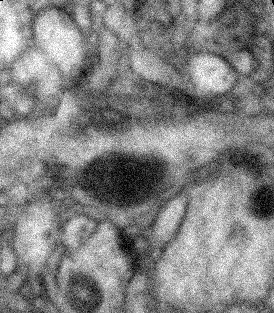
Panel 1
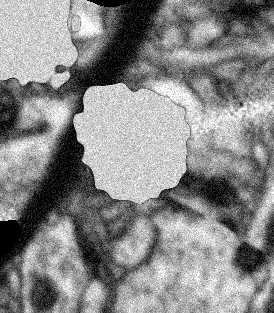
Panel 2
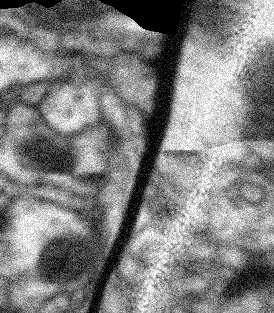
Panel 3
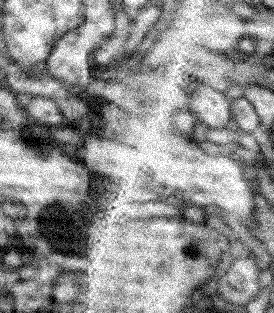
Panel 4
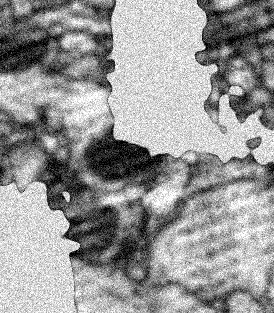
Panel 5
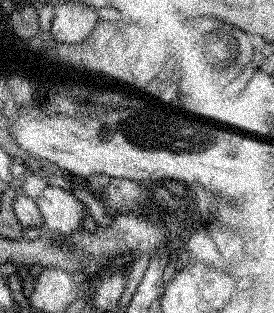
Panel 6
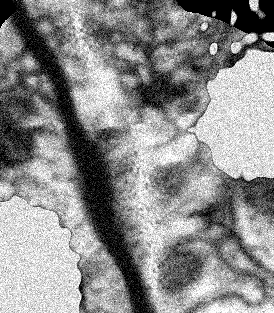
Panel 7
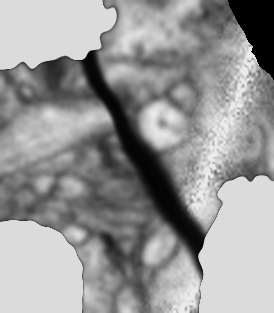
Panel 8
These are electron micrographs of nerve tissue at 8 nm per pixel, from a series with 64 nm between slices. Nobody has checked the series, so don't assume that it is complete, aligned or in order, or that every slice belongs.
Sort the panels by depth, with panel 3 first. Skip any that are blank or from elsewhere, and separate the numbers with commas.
3, 7, 8, 2, 1, 6, 4, 5

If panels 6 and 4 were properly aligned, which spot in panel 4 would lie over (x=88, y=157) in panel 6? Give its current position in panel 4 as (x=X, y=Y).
(x=170, y=153)

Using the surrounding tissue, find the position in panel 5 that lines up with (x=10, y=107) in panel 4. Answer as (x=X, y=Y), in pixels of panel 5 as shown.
(x=38, y=42)

